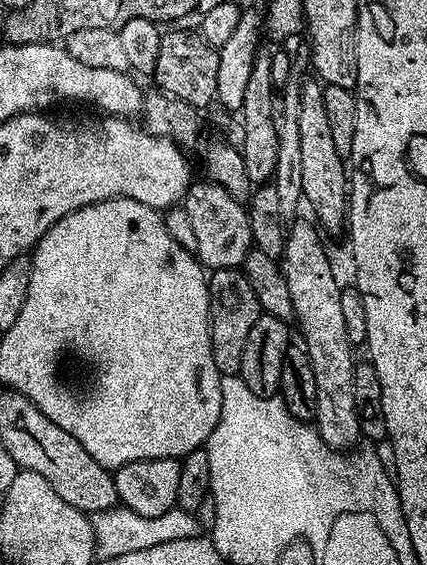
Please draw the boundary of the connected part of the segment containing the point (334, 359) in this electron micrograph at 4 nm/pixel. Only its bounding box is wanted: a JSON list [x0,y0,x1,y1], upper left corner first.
[281,220,361,451]

